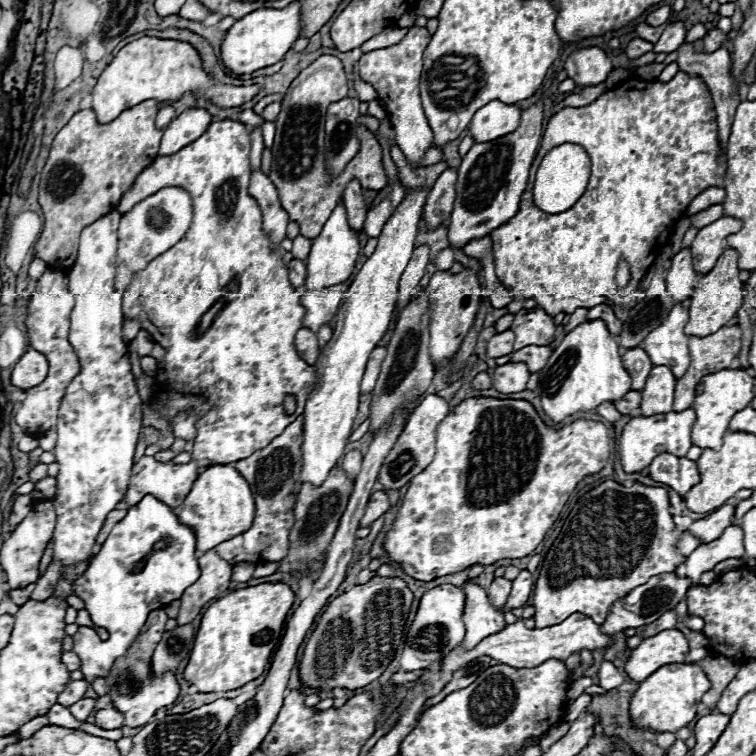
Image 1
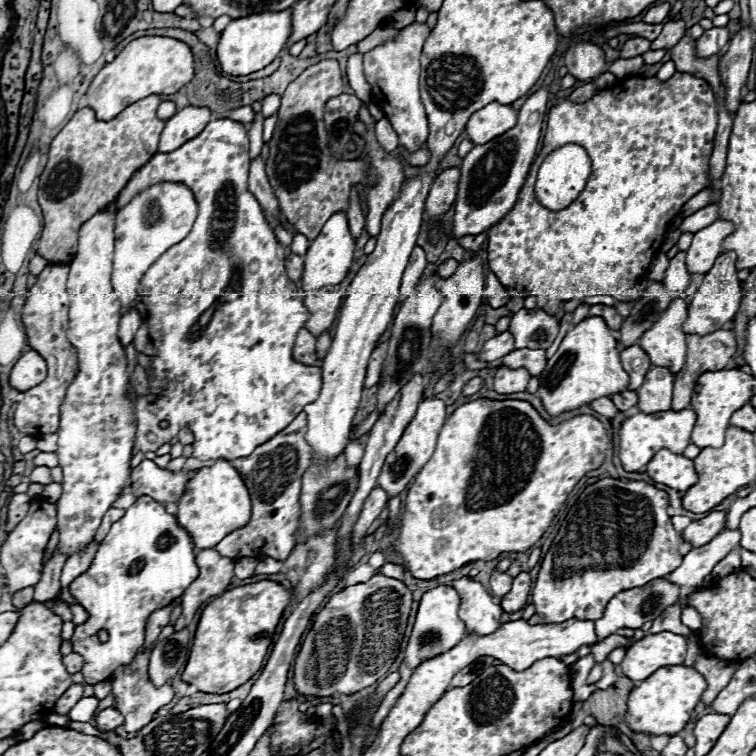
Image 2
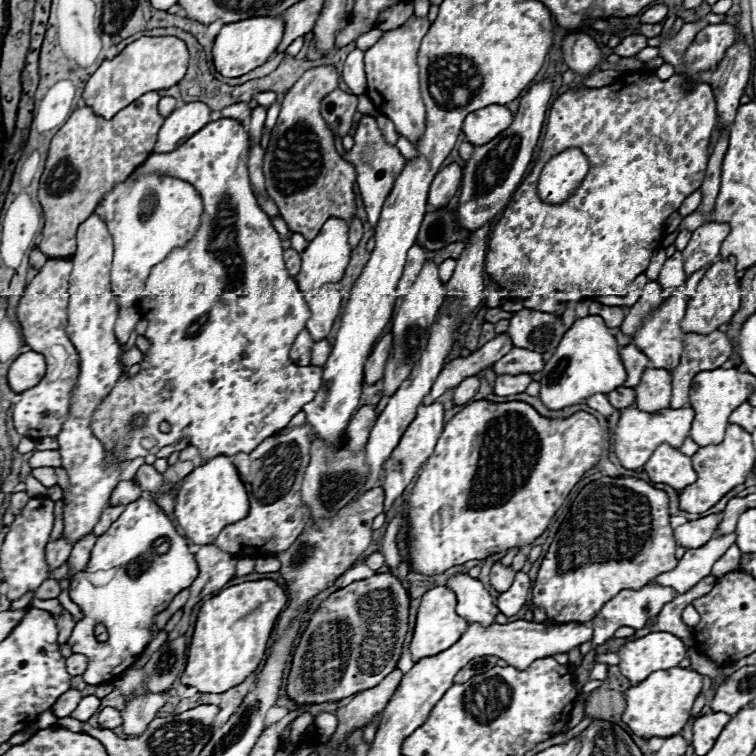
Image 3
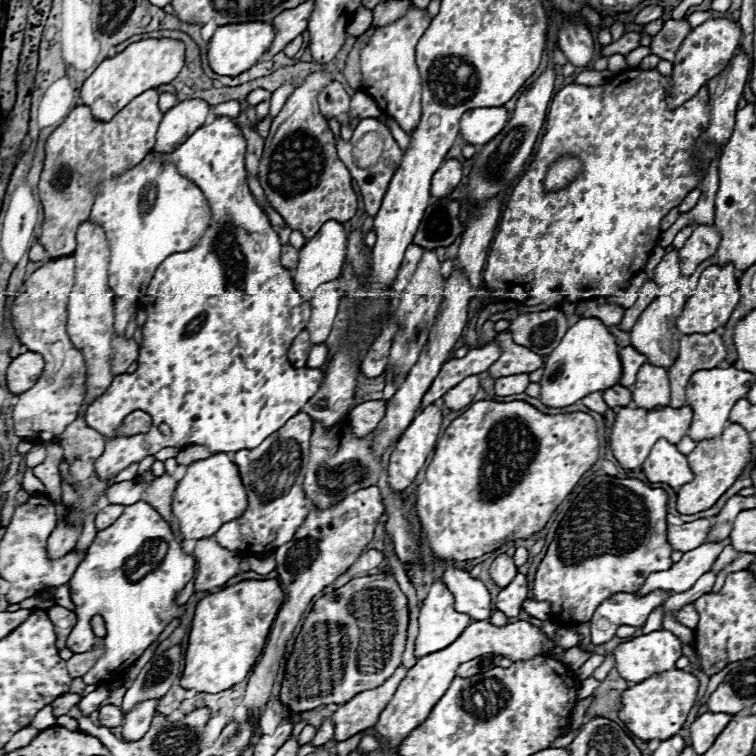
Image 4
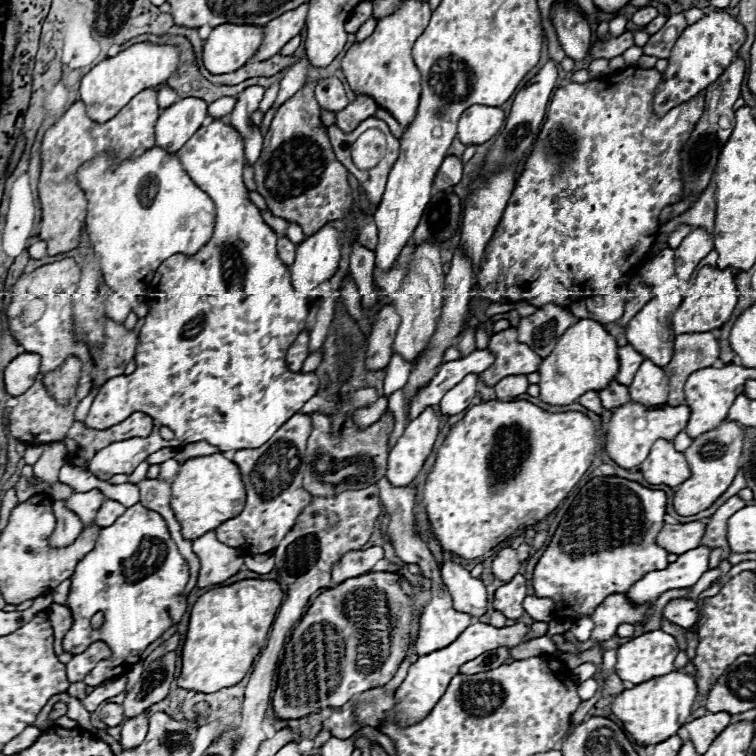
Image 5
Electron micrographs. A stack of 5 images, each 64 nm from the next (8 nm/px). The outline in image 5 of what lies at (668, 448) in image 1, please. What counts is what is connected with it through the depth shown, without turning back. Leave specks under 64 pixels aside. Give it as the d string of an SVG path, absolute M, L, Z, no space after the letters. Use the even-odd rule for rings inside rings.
M628 402L628 404L616 408L612 414L612 420L610 420L608 432L606 432L606 452L620 468L640 466L644 462L644 458L648 456L652 442L656 442L658 438L674 440L688 426L688 414L690 414L690 410L686 404L646 408L642 404Z

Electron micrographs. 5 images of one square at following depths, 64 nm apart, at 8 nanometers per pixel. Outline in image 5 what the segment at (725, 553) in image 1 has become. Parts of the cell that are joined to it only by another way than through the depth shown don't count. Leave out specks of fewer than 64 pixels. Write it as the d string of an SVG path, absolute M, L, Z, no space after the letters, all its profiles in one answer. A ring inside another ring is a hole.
M698 546L694 550L688 550L680 554L676 562L672 562L664 570L654 570L648 572L644 578L640 578L628 592L626 596L634 604L646 604L658 600L658 596L666 590L682 590L690 588L698 582L698 578L710 570L708 560L710 560L712 548L708 546Z

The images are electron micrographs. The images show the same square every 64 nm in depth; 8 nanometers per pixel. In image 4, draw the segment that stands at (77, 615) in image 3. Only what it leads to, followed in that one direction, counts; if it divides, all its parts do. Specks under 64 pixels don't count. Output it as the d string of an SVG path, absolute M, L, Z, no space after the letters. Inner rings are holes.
M64 584L64 586L60 586L60 588L56 590L54 600L56 600L56 604L58 604L58 606L64 606L64 608L68 608L68 610L74 610L72 600L70 600L70 590L68 590L68 586L66 586L66 584Z

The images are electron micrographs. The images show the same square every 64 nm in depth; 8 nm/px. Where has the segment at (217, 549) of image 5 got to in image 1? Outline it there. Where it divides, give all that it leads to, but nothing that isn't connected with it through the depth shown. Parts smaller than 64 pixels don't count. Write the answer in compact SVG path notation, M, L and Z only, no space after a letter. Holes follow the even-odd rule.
M214 550L200 556L198 562L200 562L202 576L192 586L188 586L188 590L184 590L180 598L182 610L176 618L178 624L192 622L210 600L218 598L218 594L222 594L230 586L232 566L224 562Z

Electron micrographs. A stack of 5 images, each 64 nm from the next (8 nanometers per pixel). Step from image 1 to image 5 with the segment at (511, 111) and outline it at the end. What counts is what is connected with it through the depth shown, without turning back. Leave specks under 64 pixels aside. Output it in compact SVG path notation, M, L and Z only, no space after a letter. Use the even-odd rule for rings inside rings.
M470 106L464 110L458 122L458 138L460 142L468 144L484 144L488 142L494 134L504 124L504 110L502 108L492 108L492 106Z

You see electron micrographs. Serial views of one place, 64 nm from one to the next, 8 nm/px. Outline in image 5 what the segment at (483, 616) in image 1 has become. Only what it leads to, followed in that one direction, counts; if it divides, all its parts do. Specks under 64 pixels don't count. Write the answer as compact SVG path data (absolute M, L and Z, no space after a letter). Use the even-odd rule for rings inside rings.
M456 562L442 564L442 580L452 594L454 608L472 616L484 616L488 606L486 588L480 578L472 578L466 568Z

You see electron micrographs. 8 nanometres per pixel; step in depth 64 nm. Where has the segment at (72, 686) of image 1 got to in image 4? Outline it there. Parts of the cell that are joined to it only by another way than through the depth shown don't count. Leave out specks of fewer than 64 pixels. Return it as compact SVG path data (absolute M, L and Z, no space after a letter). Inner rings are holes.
M62 694L60 698L56 698L52 702L52 708L54 708L54 716L64 716L68 714L68 710L72 710L72 706L76 706L80 702L80 694Z

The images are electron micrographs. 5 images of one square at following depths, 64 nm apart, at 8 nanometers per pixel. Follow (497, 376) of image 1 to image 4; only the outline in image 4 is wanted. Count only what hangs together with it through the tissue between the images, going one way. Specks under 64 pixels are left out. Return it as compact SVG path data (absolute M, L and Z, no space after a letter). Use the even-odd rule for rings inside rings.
M516 374L516 376L504 376L496 378L496 396L512 396L522 394L526 386L530 384L528 374Z

